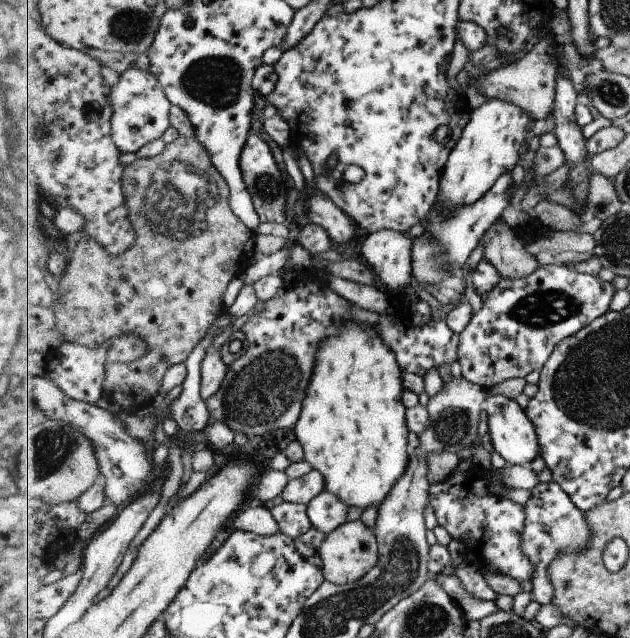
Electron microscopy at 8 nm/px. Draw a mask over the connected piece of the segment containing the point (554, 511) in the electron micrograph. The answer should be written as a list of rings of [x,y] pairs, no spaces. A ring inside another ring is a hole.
[[[555,480],[547,483],[539,482],[537,487],[531,490],[531,498],[524,507],[527,520],[525,520],[525,530],[521,536],[521,546],[523,546],[523,552],[529,556],[529,560],[535,564],[530,594],[532,600],[542,605],[548,605],[553,603],[553,596],[555,596],[555,586],[549,578],[551,564],[561,554],[579,554],[579,552],[587,550],[593,534],[591,534],[591,528],[587,524],[585,512],[577,508],[572,497]]]

